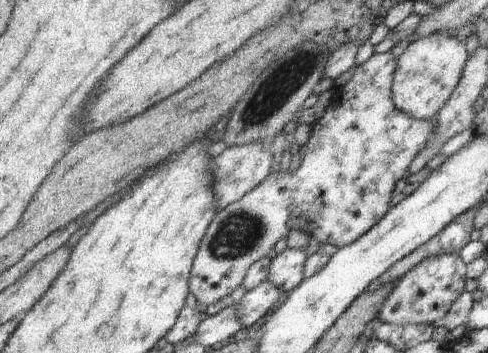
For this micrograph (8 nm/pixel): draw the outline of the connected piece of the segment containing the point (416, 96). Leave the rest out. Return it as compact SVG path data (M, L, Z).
M436 32L410 42L397 58L399 64L393 81L393 97L398 109L421 120L436 120L438 112L459 87L468 58L465 43L448 32Z

